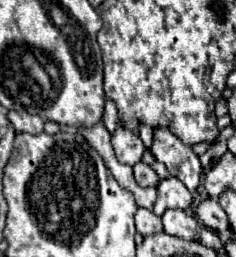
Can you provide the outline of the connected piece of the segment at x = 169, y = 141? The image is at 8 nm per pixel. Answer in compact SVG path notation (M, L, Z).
M156 128L154 144L150 150L158 162L166 164L166 168L170 170L172 176L176 176L178 180L182 180L186 184L186 188L190 192L196 190L200 176L202 176L202 166L190 146L186 146L176 136L172 136L172 132L168 132L168 128Z

